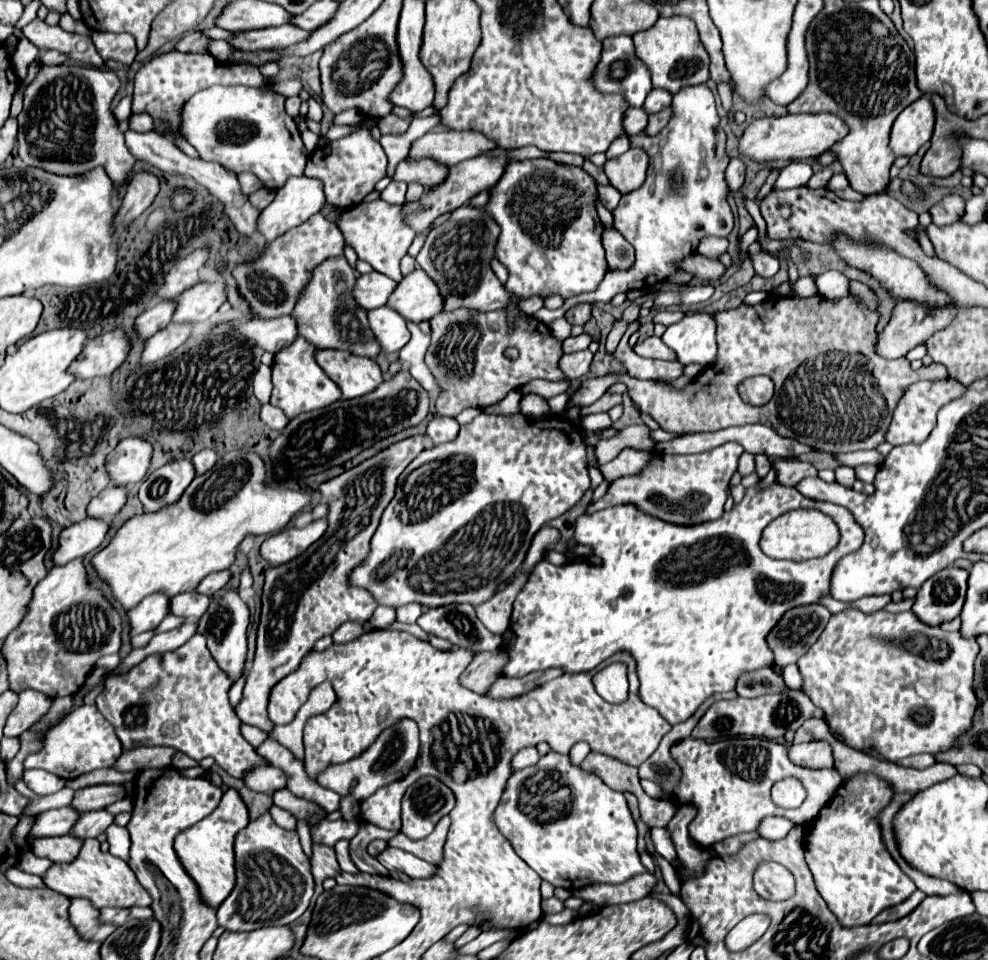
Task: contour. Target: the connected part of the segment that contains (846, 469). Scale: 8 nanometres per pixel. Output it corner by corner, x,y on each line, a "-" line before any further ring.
840,466
838,470
836,470
836,482
838,484
842,484
842,486
852,486
854,484
854,468
850,468
850,466

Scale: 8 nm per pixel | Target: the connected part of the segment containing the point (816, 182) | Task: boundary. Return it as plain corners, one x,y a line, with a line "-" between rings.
824,167
823,170
812,175
810,180
808,181
808,186
814,189
826,187
832,175
833,172
831,171
831,169
829,167

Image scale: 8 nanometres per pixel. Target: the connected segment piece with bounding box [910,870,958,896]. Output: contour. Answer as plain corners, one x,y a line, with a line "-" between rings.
916,870
914,874
910,874
910,878
914,880
914,884
926,892
926,894
938,894
938,896
946,896
946,894
954,894
958,892
958,888
952,884
952,882
946,882
946,880
940,880
940,878
934,878
934,876
926,876
924,872

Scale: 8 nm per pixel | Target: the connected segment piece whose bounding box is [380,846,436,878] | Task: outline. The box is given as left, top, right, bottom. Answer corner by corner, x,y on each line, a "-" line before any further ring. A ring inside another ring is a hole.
390,846
380,854
380,862
388,870
404,872
410,878
432,878
436,872
434,864
428,864
426,860
420,860
414,854
408,854
404,850
396,850

